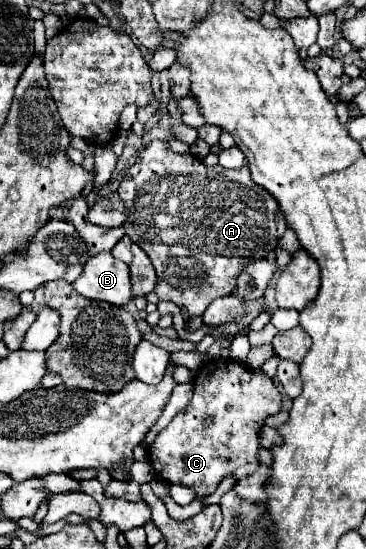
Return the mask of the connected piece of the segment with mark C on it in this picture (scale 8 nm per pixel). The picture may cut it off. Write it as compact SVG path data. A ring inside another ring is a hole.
M228 361L228 365L208 363L194 381L194 397L188 407L180 411L148 447L156 477L172 485L190 485L198 497L206 497L214 493L216 485L228 473L232 473L236 481L250 475L258 467L264 417L278 411L280 393L270 377L254 373L238 361ZM206 415L214 419L210 427L202 425Z

